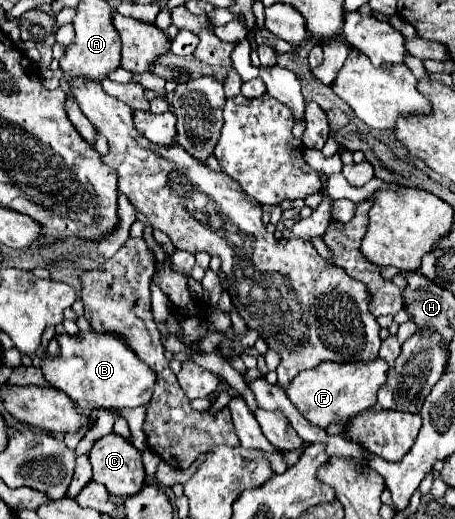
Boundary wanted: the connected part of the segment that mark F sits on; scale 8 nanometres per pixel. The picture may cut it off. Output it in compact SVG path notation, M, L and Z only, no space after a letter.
M380 358L360 364L324 362L312 370L302 370L298 376L294 376L284 392L308 422L320 428L328 428L334 422L348 420L350 416L372 408L376 404L376 394L386 380L386 372L388 364L384 364L384 360Z

